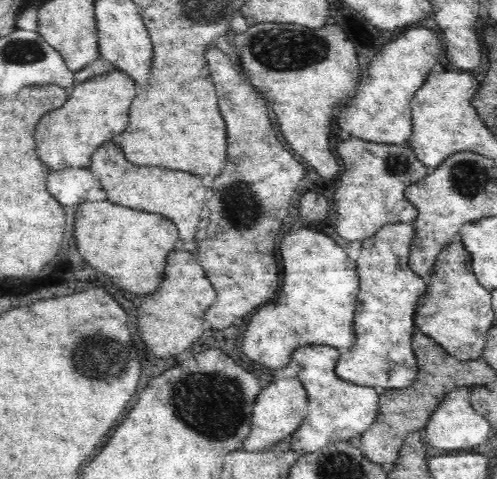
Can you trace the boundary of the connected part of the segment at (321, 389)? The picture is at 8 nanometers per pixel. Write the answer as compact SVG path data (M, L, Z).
M303 346L292 354L289 367L307 389L310 403L300 427L291 435L289 444L298 454L308 454L336 441L349 441L363 434L376 421L380 409L380 390L340 379L335 372L341 351L334 347Z

